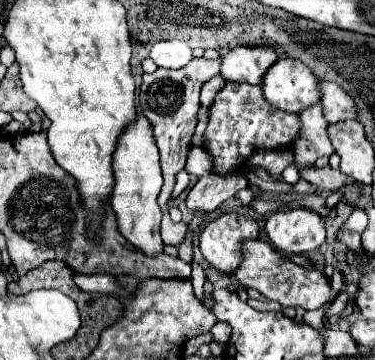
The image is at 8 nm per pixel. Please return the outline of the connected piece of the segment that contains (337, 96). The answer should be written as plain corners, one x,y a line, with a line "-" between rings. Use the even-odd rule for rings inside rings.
322,81
322,107
324,107
324,115
330,123
358,117
354,99
336,83

